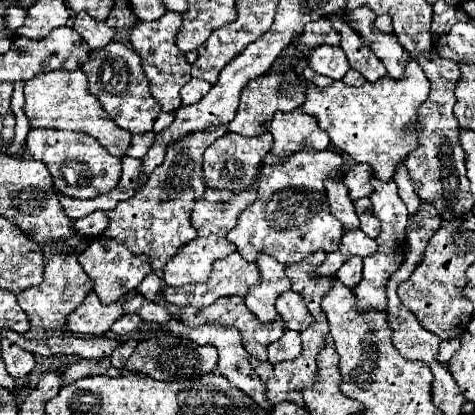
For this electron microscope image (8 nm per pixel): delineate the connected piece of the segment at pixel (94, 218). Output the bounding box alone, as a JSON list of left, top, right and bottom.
[76,211,110,239]

